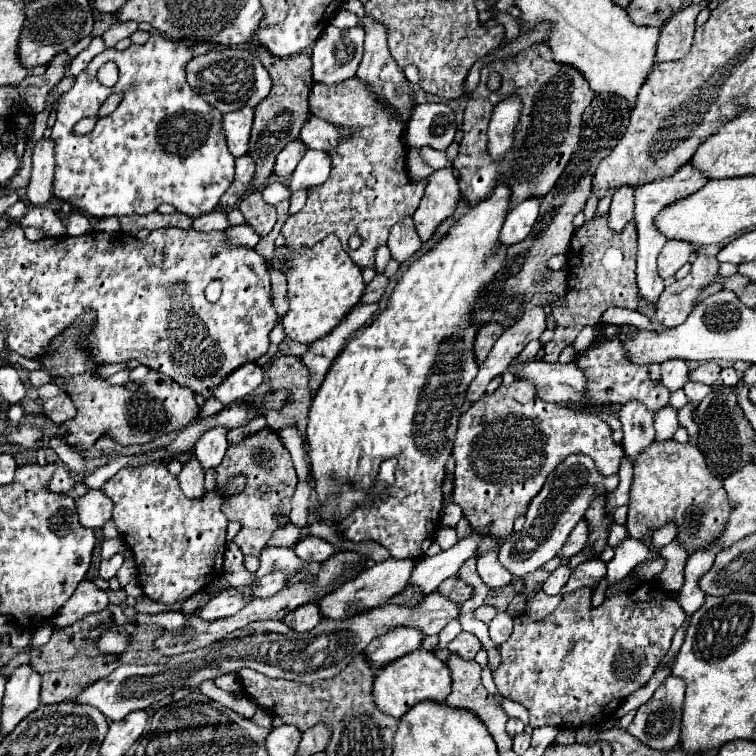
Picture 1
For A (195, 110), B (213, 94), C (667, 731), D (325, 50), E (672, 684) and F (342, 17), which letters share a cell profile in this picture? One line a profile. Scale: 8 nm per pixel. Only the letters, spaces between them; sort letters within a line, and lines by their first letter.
A
B
C E
D
F

